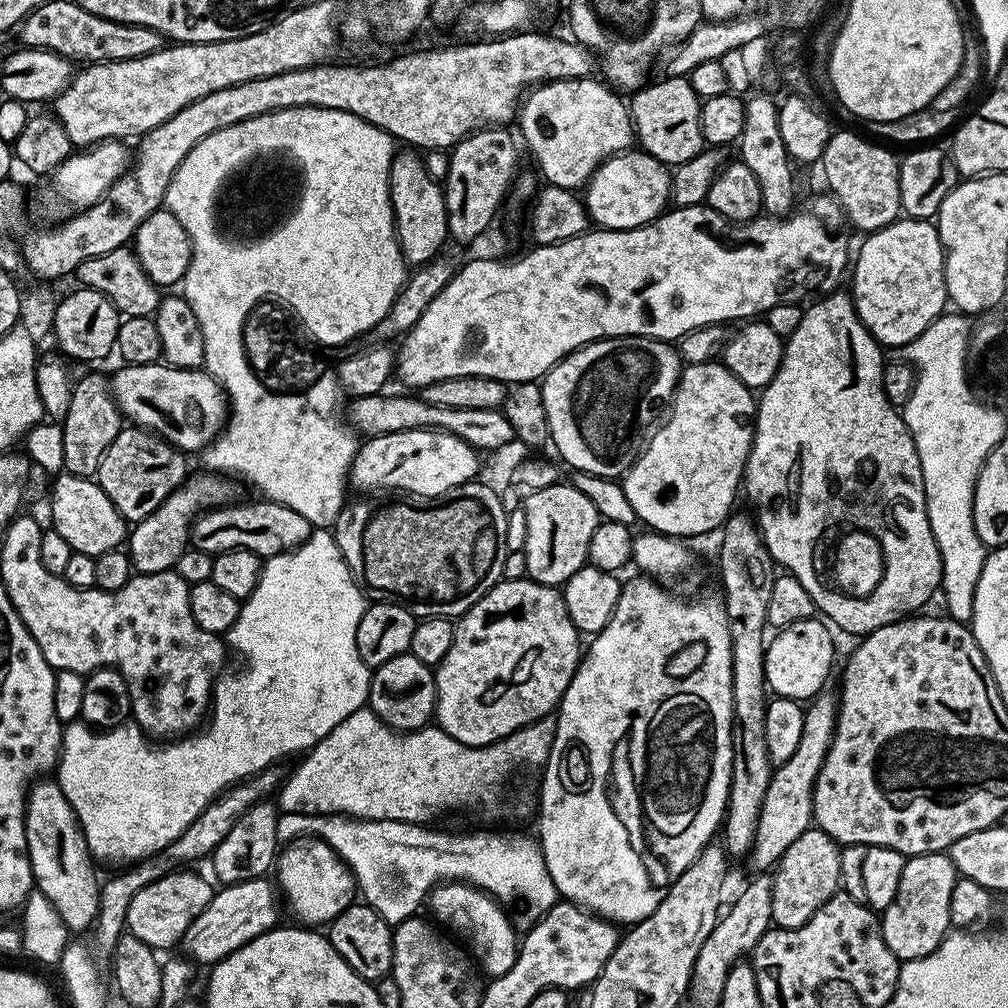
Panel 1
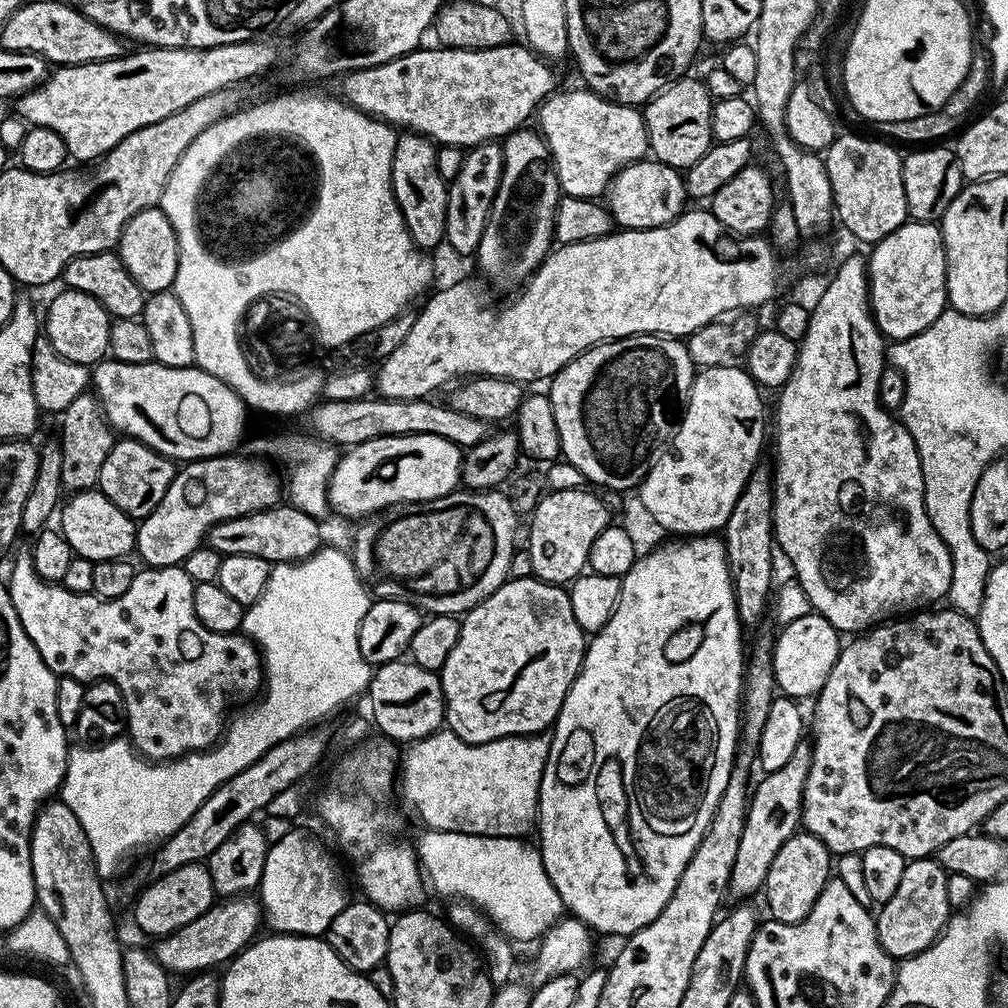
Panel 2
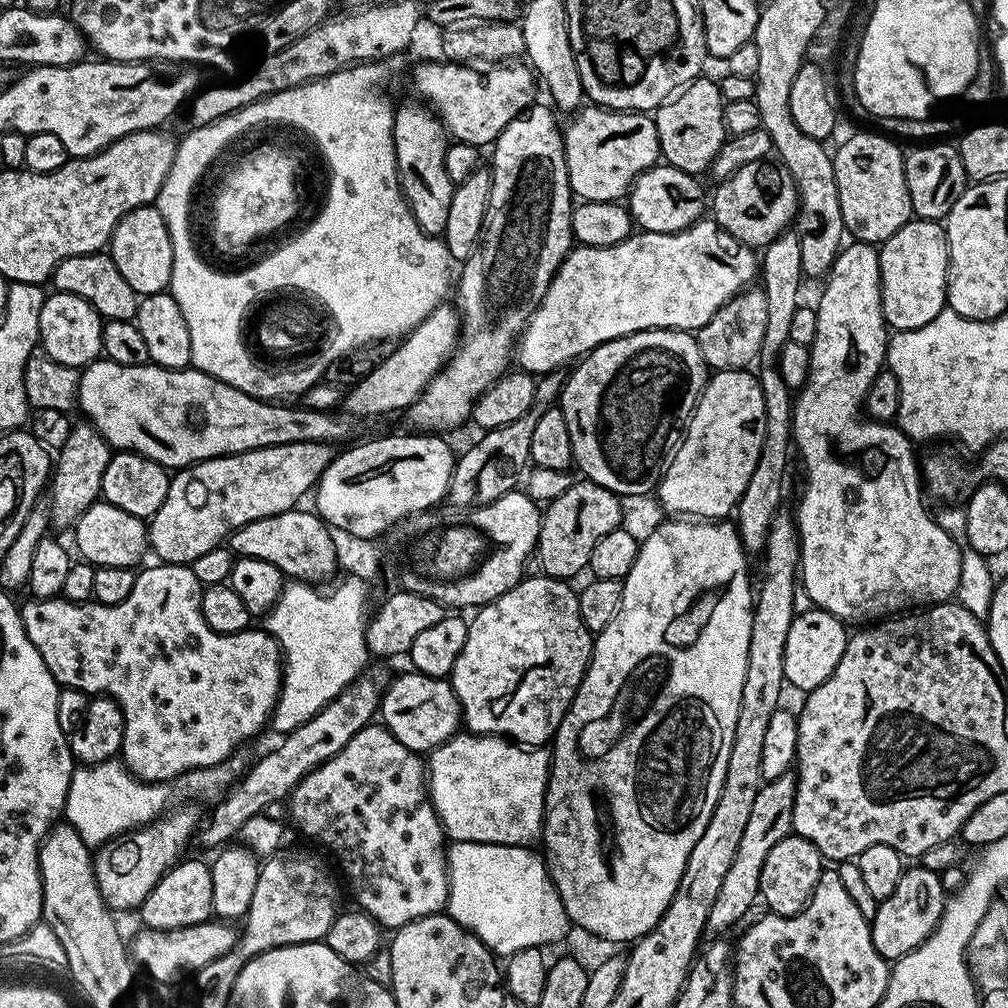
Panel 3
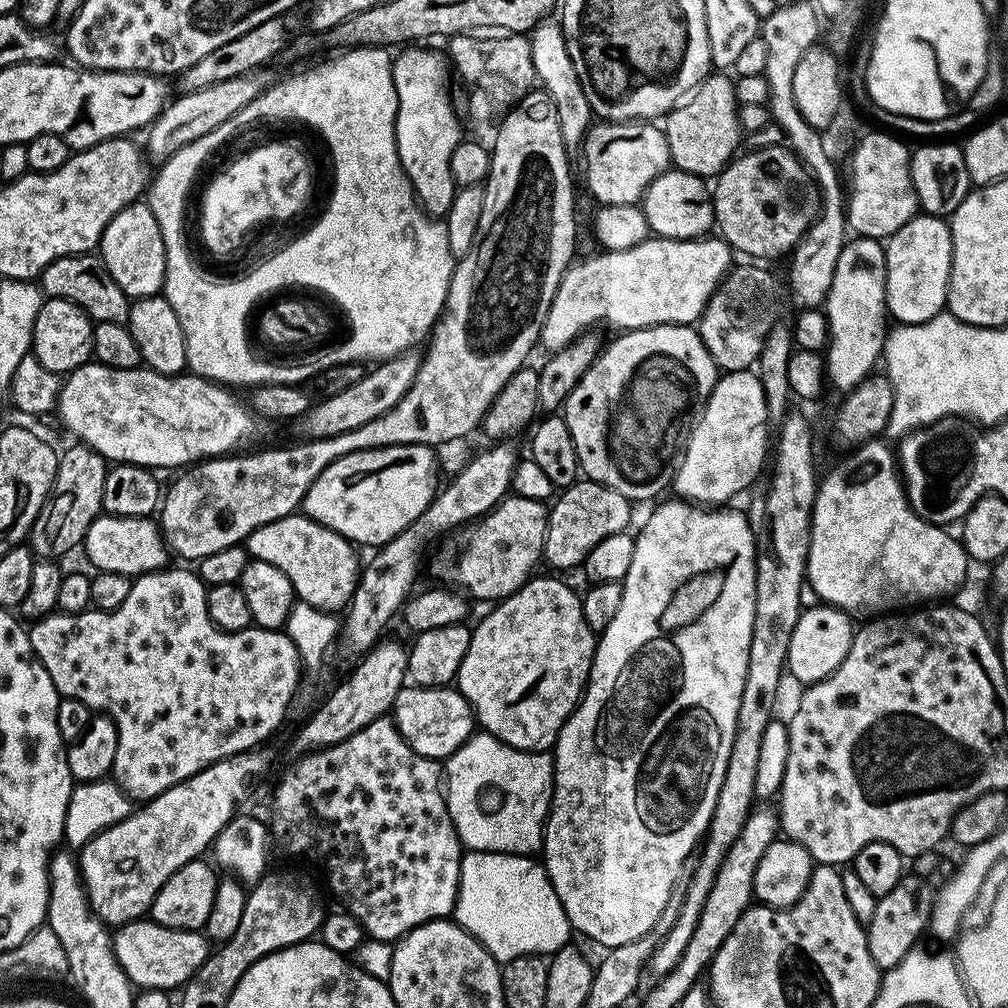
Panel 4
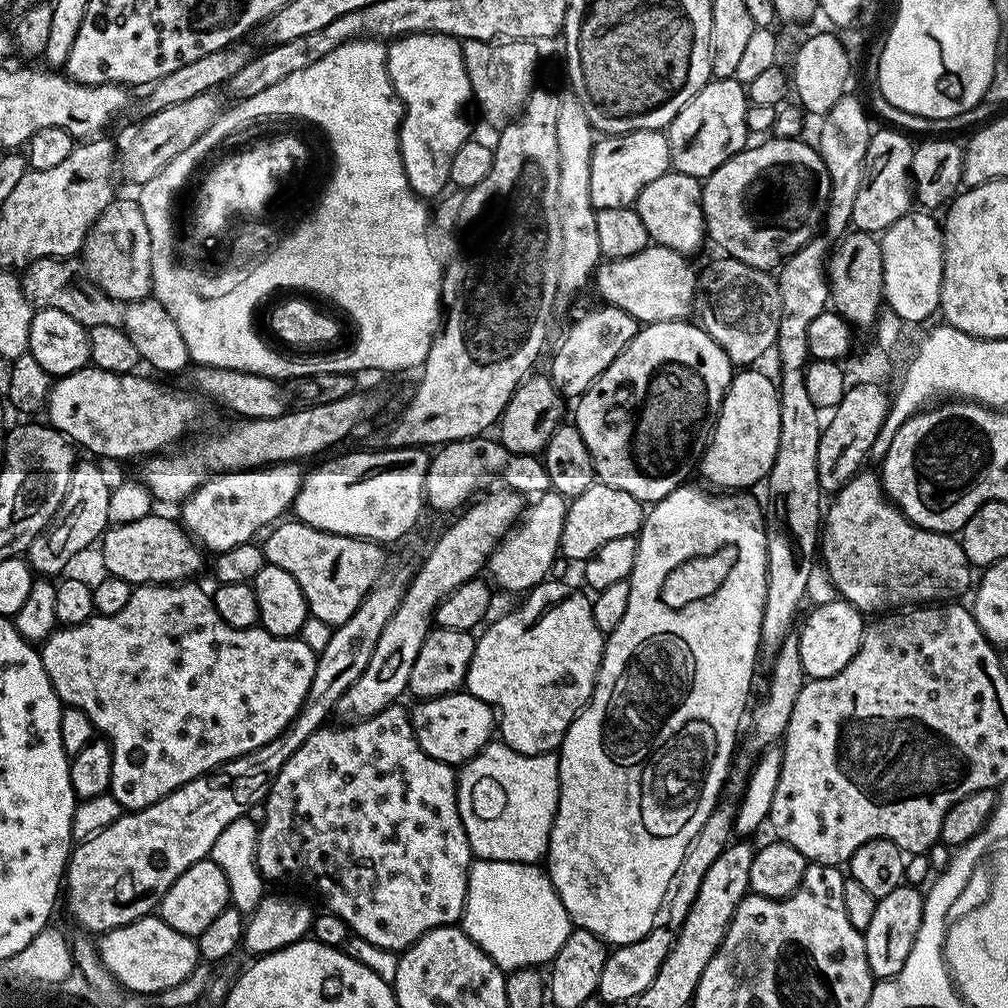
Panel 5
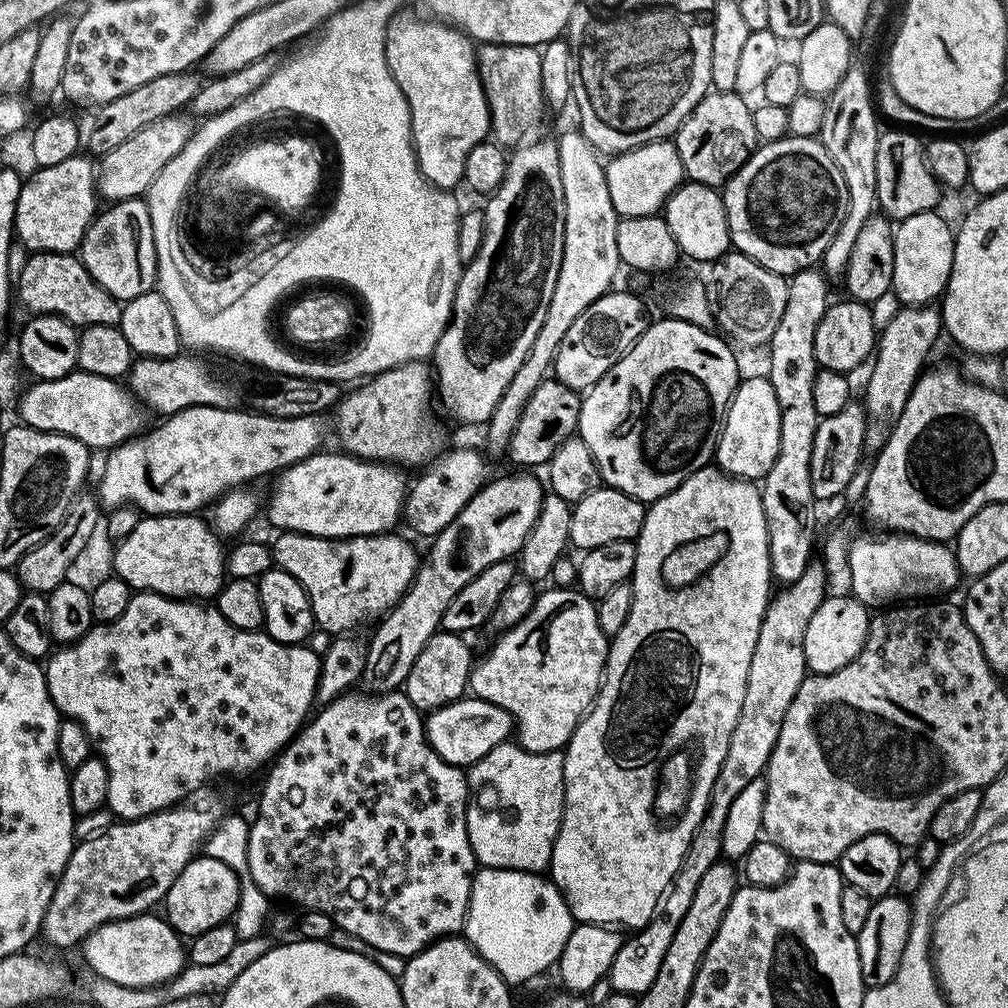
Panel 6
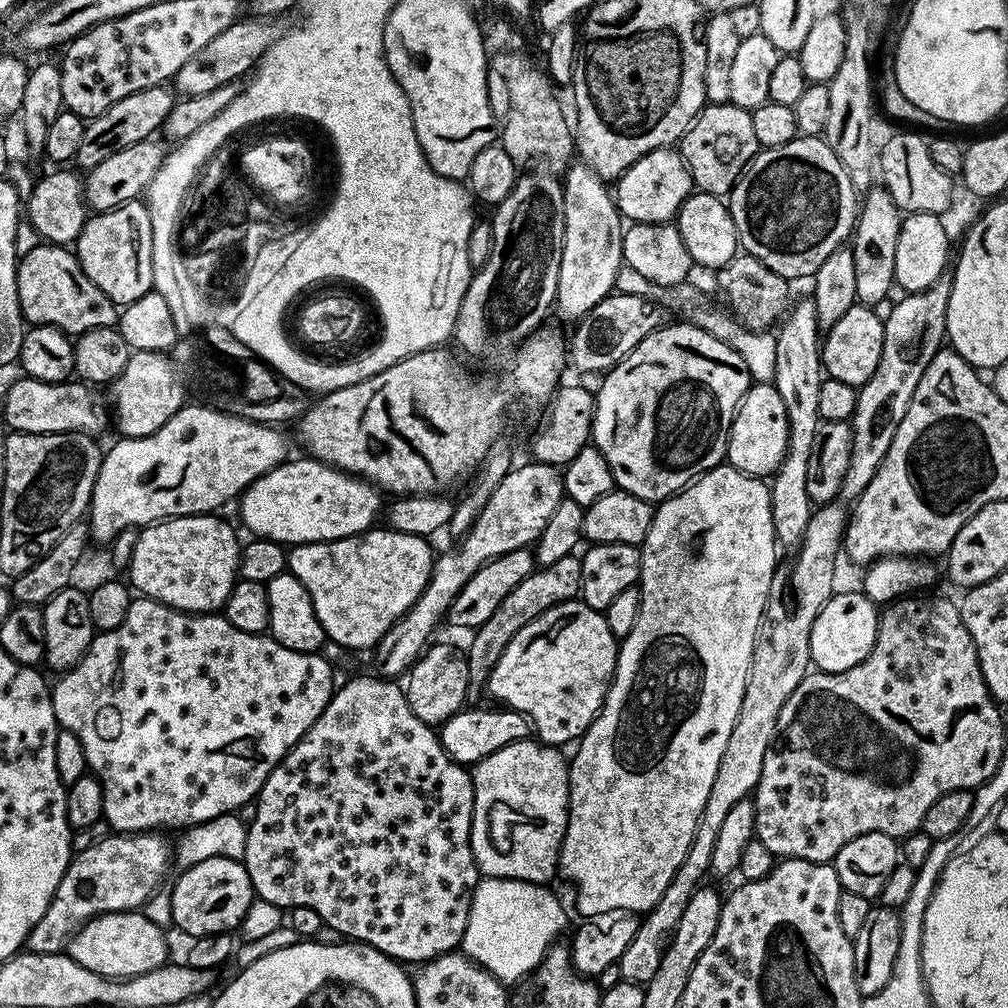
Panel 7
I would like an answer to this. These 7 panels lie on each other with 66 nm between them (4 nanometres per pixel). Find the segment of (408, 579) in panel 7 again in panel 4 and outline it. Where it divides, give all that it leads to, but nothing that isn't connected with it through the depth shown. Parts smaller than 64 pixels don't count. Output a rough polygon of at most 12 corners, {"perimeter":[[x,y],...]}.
{"perimeter":[[303,514],[256,528],[251,559],[339,613],[362,575],[352,541]]}

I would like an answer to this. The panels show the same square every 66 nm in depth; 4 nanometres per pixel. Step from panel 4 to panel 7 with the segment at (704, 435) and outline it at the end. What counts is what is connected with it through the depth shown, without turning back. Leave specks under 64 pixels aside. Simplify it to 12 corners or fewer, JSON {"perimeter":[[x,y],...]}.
{"perimeter":[[753,383],[728,435],[727,463],[775,473],[788,449],[786,402]]}

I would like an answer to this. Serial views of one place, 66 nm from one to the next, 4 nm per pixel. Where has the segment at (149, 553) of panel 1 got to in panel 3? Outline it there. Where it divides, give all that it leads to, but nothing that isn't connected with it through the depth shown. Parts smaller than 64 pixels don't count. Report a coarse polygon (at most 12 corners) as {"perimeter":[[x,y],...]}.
{"perimeter":[[290,442],[179,469],[146,524],[191,566],[293,511],[333,445]]}

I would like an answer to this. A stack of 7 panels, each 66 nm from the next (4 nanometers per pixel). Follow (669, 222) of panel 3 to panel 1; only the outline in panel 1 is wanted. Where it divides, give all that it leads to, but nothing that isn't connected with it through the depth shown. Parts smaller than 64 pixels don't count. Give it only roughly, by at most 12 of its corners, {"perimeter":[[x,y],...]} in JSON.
{"perimeter":[[649,152],[603,160],[582,192],[589,221],[621,232],[669,207]]}

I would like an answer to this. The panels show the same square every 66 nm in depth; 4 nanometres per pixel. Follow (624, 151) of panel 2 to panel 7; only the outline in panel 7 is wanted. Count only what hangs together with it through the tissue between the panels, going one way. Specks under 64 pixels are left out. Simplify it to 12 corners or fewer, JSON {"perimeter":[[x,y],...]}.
{"perimeter":[[675,147],[634,162],[614,184],[621,217],[675,221],[694,191]]}

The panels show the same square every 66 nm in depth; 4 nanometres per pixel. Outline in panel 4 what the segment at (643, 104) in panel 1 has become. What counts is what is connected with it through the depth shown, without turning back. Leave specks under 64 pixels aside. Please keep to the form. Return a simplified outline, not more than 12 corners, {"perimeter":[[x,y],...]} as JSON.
{"perimeter":[[708,75],[662,127],[671,163],[719,176],[742,144],[733,77]]}

